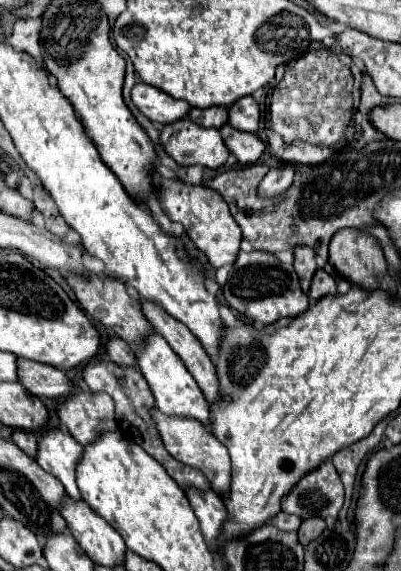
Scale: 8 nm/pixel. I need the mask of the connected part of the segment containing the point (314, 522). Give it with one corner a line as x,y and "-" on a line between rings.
314,517
314,519
306,519
300,529
298,529
298,537
300,537
300,543
306,547
306,543
318,539
318,535
322,535
322,531
326,529
326,523
320,519
320,517

